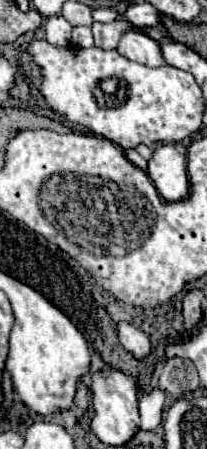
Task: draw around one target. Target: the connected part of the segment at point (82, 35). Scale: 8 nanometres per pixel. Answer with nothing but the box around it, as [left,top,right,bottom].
[72,26,92,48]

